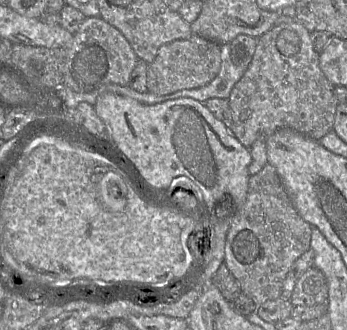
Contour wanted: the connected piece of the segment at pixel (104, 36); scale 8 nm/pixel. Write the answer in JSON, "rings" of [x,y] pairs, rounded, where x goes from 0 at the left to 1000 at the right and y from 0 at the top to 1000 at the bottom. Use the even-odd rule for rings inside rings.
{"rings":[[[248,52],[190,152],[184,258],[225,282],[262,279],[303,255],[372,258],[401,176],[360,109],[291,52]]]}

